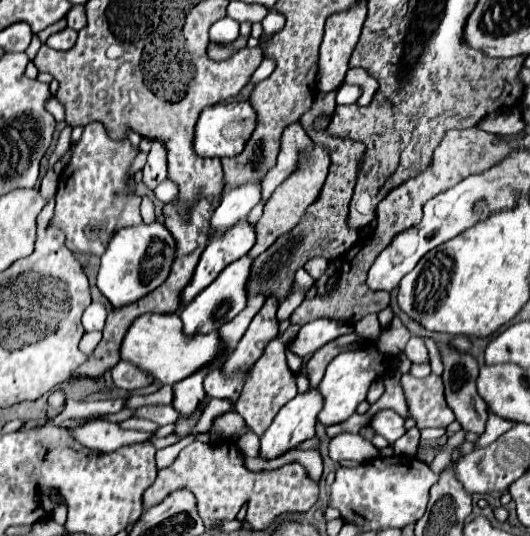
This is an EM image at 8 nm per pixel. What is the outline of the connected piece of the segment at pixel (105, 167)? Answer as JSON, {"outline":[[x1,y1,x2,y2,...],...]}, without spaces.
{"outline":[[98,123,84,127,80,141,70,147,70,161,60,173,56,193,54,225,64,229,66,245,76,253,102,255,116,233,118,221,125,221,125,228,142,223,141,198,128,191,130,177,126,177,138,149,132,149,130,141,112,141,106,137,106,129]]}

